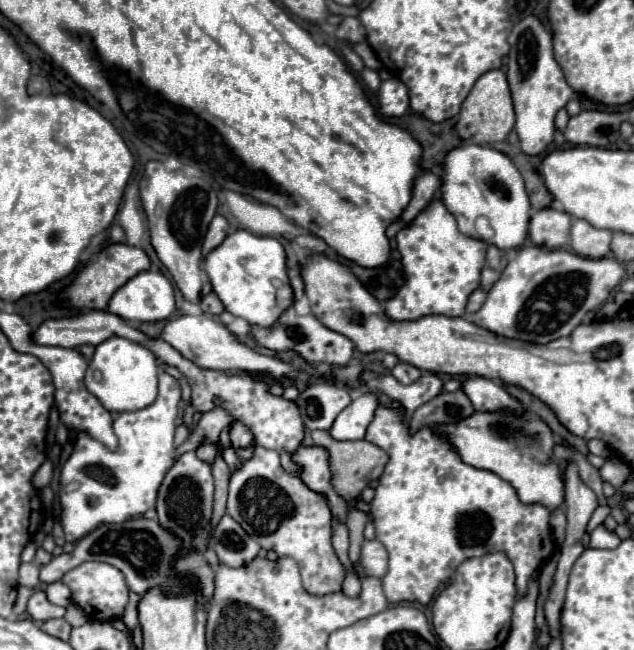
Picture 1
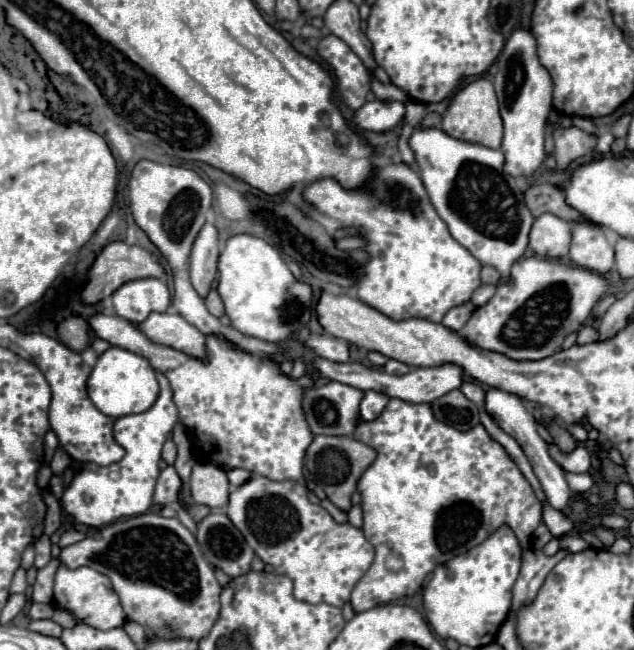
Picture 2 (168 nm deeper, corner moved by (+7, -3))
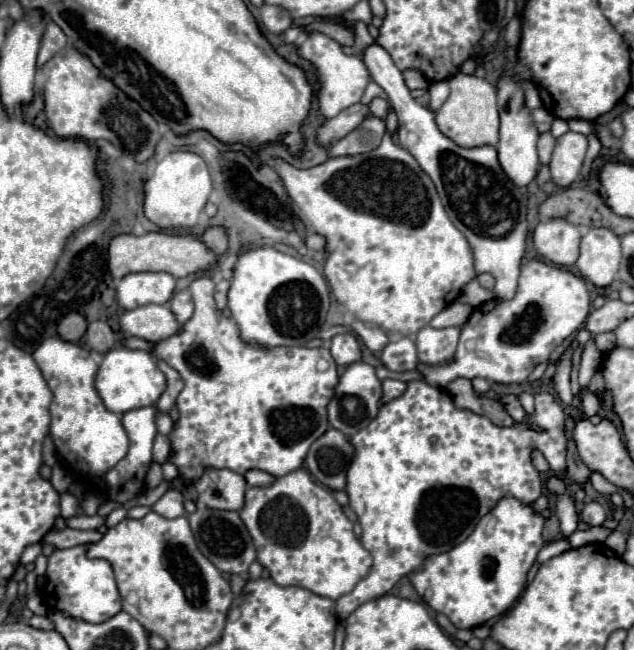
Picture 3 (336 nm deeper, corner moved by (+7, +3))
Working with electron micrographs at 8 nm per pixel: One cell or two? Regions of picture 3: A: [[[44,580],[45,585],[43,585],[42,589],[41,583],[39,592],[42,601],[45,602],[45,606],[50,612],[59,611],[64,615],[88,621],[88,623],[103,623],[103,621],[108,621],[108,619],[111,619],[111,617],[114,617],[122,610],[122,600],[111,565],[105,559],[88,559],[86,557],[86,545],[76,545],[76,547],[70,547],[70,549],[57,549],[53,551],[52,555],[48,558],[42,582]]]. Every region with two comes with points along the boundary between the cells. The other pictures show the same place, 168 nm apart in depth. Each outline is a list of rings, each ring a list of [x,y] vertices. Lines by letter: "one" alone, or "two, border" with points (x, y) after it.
A: one

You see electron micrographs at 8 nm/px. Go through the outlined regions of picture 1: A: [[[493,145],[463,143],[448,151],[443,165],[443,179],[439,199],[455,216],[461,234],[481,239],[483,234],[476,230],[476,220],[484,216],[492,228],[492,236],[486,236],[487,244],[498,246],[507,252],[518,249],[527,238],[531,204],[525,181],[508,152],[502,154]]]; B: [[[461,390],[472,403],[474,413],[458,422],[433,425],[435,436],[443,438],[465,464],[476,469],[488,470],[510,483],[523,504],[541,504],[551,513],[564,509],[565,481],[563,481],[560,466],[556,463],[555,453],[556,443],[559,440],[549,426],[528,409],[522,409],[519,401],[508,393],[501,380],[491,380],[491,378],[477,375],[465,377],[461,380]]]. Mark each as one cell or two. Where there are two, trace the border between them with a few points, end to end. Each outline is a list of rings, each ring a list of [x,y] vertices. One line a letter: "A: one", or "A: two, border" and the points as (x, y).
A: one
B: two, border (522, 409), (498, 409), (474, 411)

